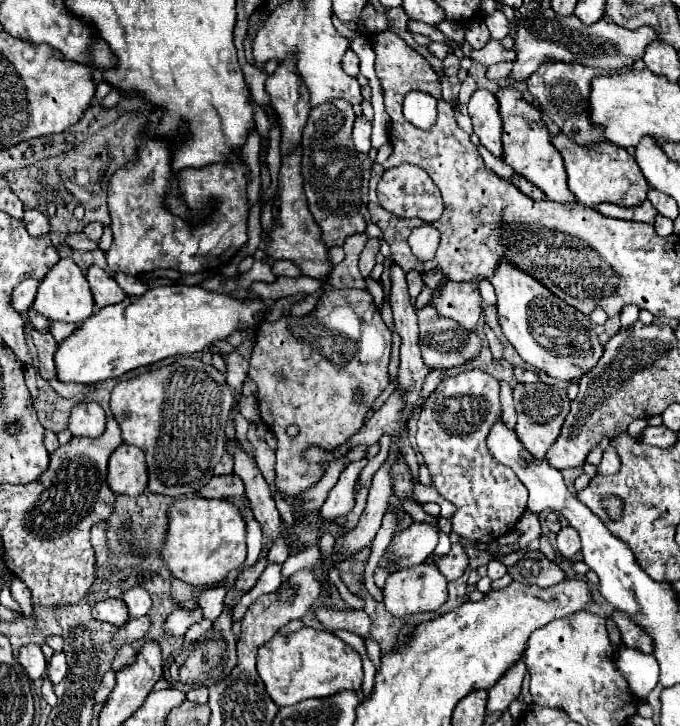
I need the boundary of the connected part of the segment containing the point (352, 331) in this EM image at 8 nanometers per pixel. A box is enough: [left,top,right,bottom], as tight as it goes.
[248,286,392,496]

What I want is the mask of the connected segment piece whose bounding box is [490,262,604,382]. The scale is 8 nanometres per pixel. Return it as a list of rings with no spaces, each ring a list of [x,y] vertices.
[[[502,262],[490,282],[498,296],[498,318],[502,332],[524,362],[554,380],[568,382],[578,382],[586,372],[590,372],[590,368],[594,368],[594,364],[598,364],[604,346],[600,344],[598,334],[586,314],[562,302],[538,280],[520,272],[512,264]]]

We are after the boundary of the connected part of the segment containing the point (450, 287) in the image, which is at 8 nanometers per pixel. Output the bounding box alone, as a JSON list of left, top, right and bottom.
[430,282,482,330]

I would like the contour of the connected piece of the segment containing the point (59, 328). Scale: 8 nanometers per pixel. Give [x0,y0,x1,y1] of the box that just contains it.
[48,320,76,342]

